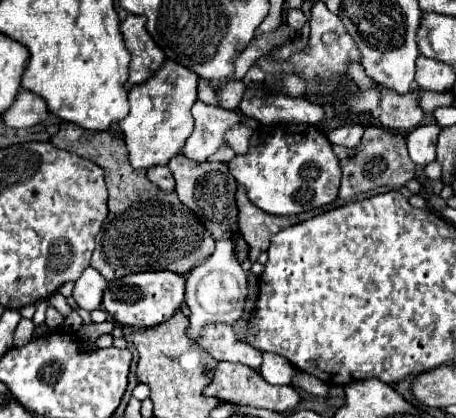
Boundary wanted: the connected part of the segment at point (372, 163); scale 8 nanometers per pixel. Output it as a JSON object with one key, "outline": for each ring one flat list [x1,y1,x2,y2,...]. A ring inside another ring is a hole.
{"outline":[[365,127,365,135,359,147,349,149,341,145,333,145,333,153,339,159,339,167,343,171,341,179,341,191,339,197,343,201,349,201,357,193,365,193,377,187,389,187,399,189,405,187,415,177,415,165,409,161,407,149,405,149,405,137,399,133,393,133,385,127]]}

